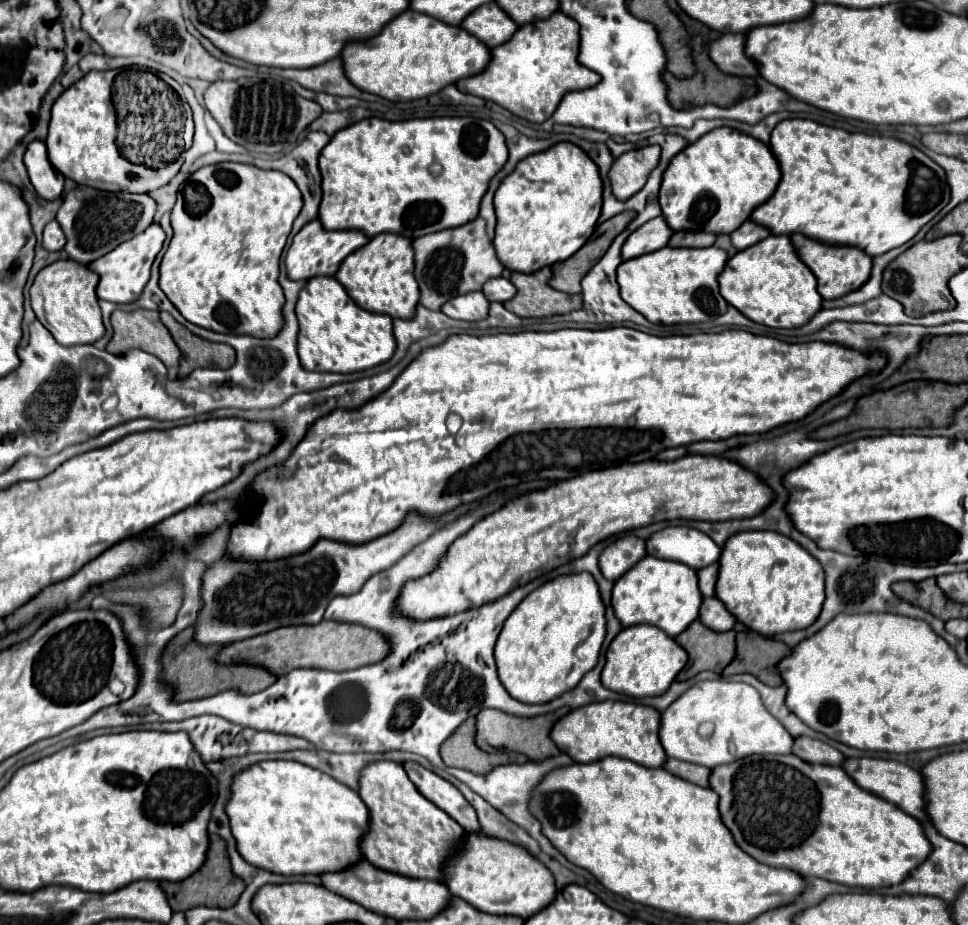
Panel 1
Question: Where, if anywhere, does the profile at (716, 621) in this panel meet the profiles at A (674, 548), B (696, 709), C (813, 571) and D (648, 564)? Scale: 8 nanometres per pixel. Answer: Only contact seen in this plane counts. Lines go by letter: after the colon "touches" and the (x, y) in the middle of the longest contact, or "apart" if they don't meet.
A: apart
B: apart
C: touches (725, 607)
D: touches (699, 607)

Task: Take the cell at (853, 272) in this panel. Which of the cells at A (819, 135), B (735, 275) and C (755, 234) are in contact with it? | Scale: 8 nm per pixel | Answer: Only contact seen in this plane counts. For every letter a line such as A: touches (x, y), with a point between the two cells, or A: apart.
A: touches (832, 243)
B: touches (807, 266)
C: apart

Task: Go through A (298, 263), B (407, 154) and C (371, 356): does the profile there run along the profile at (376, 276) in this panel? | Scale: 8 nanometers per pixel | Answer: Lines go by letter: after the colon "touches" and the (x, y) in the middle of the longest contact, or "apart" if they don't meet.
A: touches (349, 255)
B: touches (392, 232)
C: touches (356, 302)

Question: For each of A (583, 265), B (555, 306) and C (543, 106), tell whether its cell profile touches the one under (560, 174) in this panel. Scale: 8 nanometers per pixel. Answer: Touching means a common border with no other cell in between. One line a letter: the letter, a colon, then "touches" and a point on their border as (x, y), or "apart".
A: touches (580, 248)
B: touches (522, 271)
C: apart

